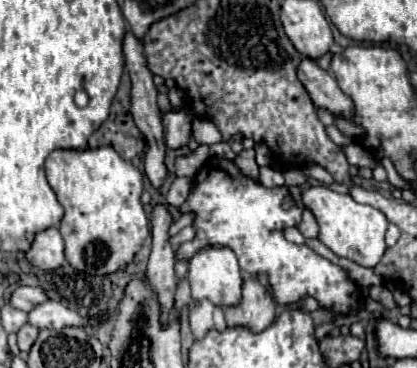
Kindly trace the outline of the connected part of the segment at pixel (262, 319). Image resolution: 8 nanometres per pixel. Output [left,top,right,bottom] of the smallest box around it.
[225,278,275,332]

